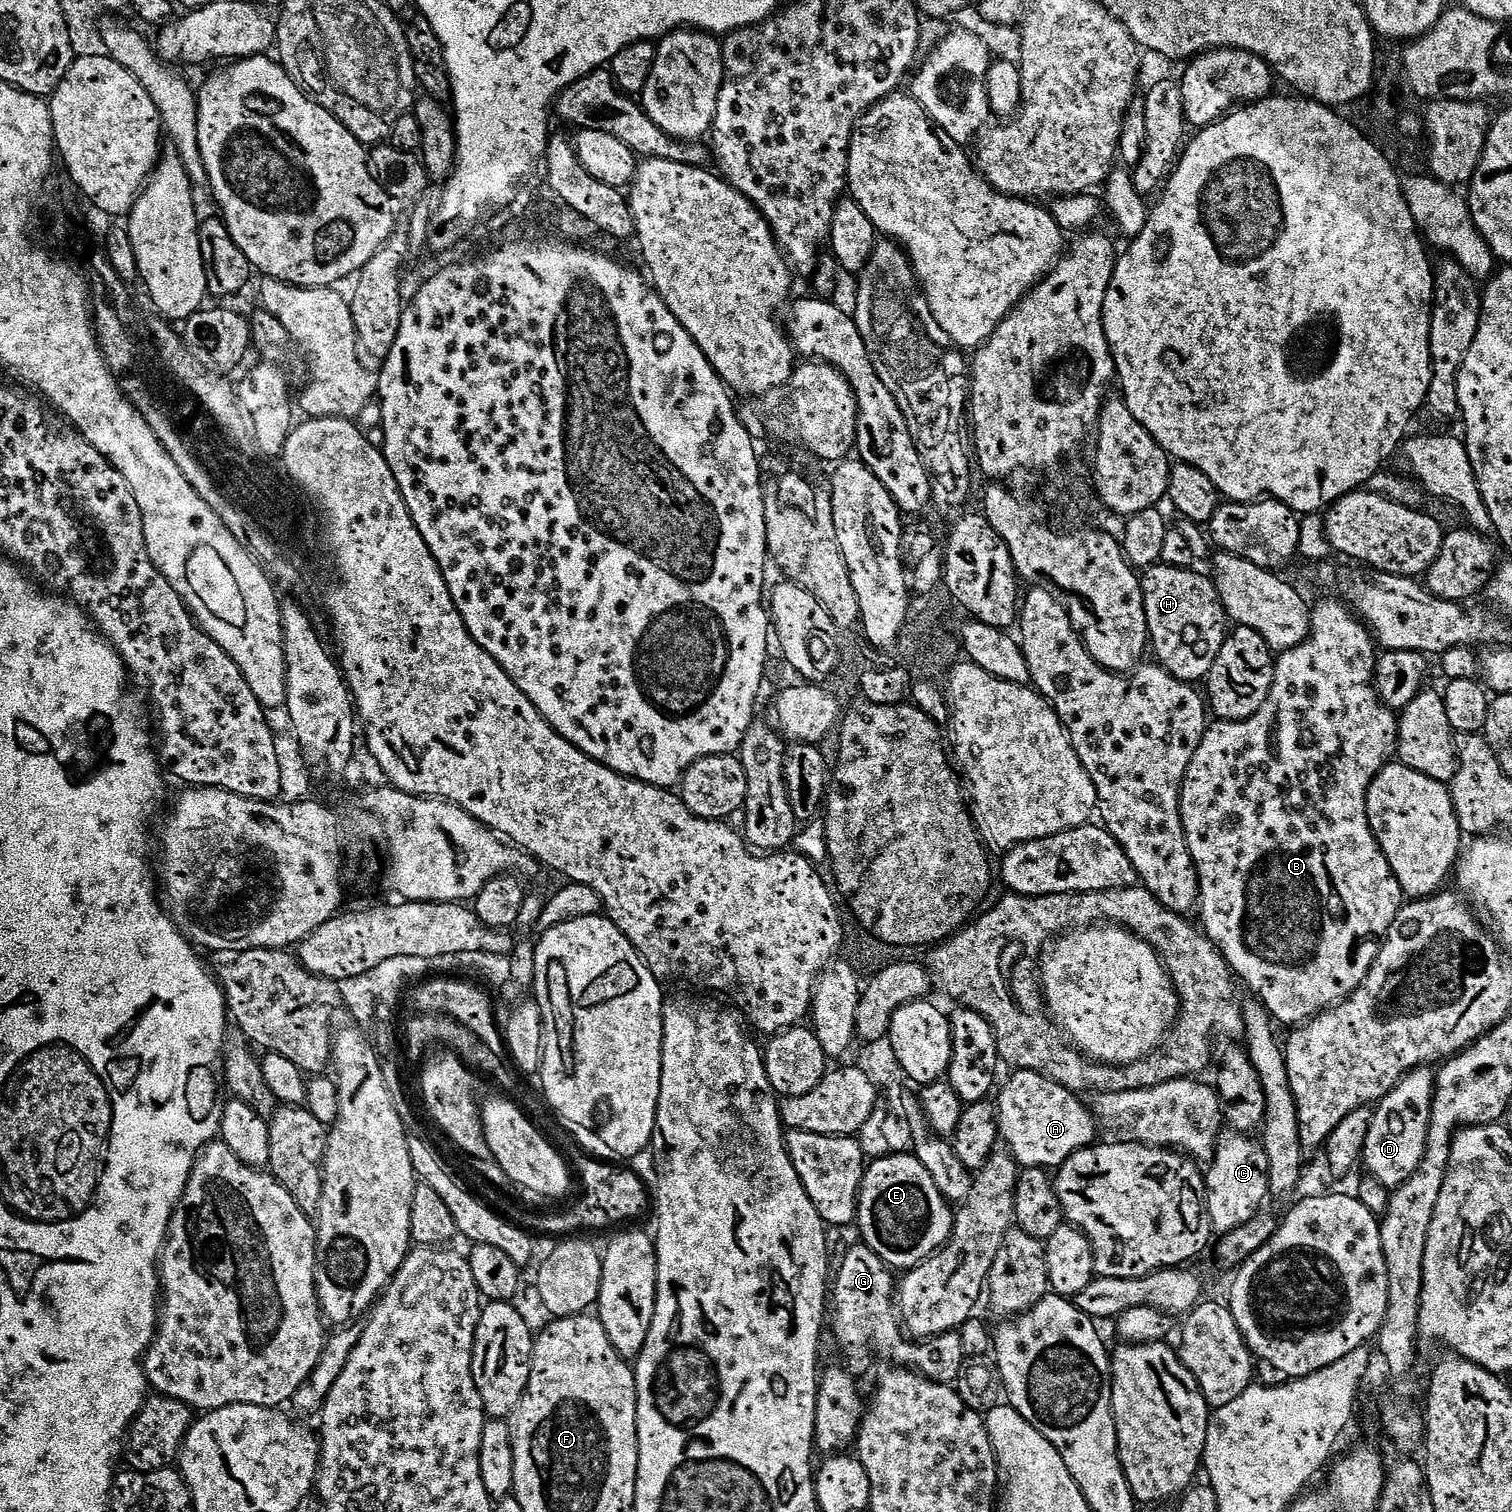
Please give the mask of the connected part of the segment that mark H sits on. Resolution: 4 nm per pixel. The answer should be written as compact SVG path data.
M1157 566L1148 573L1143 573L1144 583L1144 613L1148 623L1148 639L1150 648L1156 651L1155 659L1161 668L1165 668L1174 678L1185 682L1203 681L1212 668L1212 661L1218 658L1222 650L1226 633L1230 624L1224 615L1224 607L1220 601L1220 595L1215 583L1208 580L1200 572L1194 572L1189 568L1174 568Z

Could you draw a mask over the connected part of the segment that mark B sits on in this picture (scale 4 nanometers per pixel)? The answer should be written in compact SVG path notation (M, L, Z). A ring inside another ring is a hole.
M1331 599L1322 601L1320 608L1311 609L1312 625L1308 637L1296 648L1276 656L1274 682L1259 710L1246 720L1216 720L1205 727L1202 742L1190 766L1184 769L1180 788L1180 817L1188 849L1196 864L1196 876L1200 879L1198 913L1202 931L1224 956L1239 983L1252 991L1249 993L1263 1004L1277 1025L1303 1026L1319 1012L1325 1012L1348 997L1366 978L1368 967L1378 958L1380 945L1394 918L1406 903L1402 886L1398 878L1394 878L1394 870L1390 870L1390 862L1386 862L1386 854L1380 849L1368 821L1368 788L1372 779L1398 752L1398 716L1376 691L1378 645L1368 625L1357 619L1343 603Z

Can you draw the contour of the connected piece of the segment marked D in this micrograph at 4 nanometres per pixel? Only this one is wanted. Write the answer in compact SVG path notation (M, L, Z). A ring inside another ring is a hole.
M1427 1067L1409 1072L1399 1080L1383 1100L1375 1105L1370 1122L1370 1134L1366 1134L1366 1146L1362 1157L1367 1175L1373 1176L1389 1188L1395 1190L1406 1183L1418 1170L1426 1152L1427 1131L1430 1130L1432 1095L1436 1082Z

